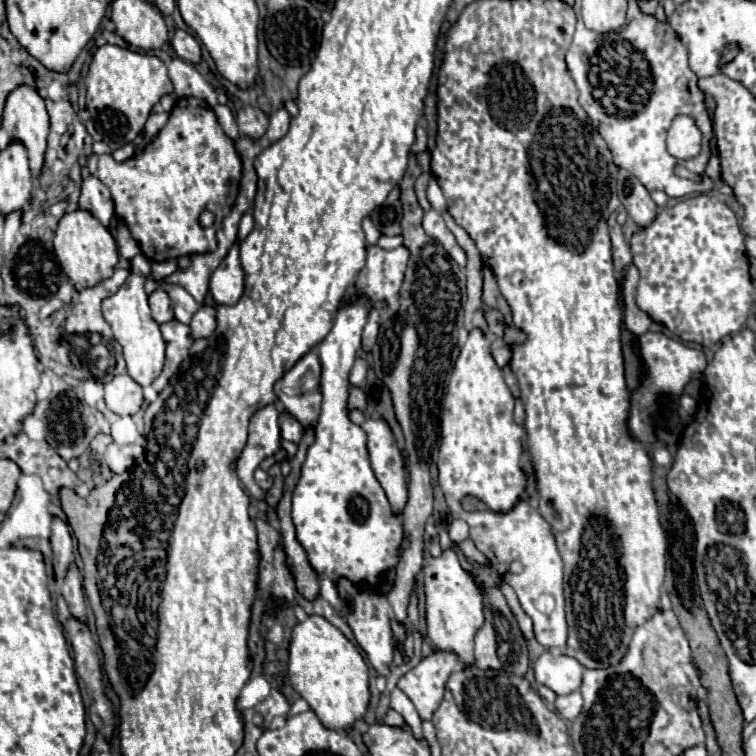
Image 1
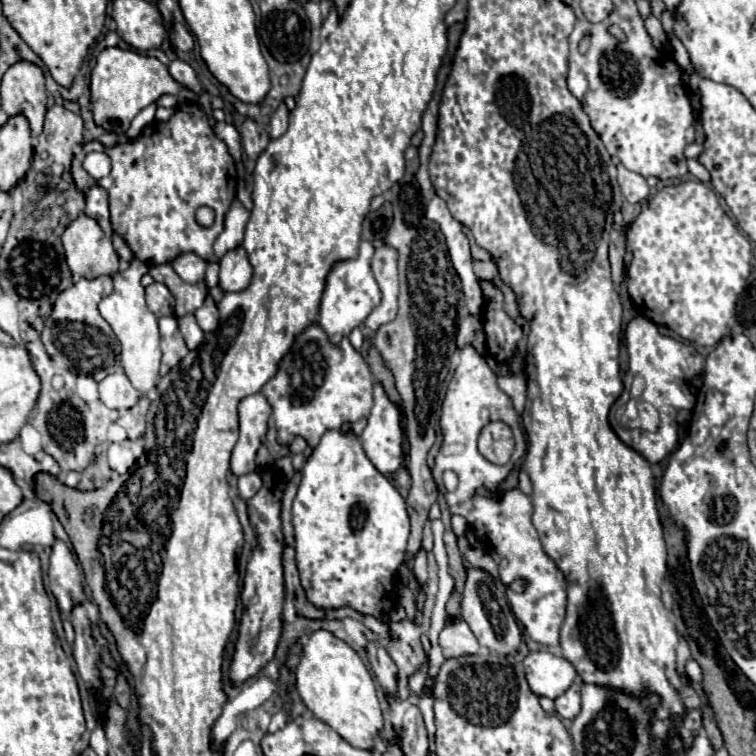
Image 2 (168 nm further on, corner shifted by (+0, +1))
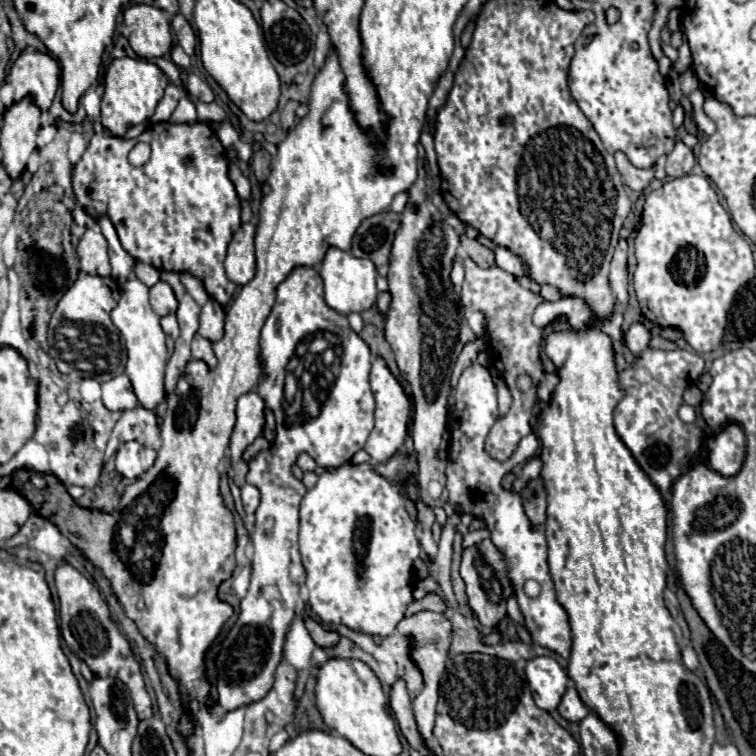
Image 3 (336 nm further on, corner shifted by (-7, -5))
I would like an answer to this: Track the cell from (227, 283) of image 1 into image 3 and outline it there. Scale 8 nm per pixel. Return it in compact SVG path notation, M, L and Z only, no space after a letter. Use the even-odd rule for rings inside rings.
M244 223L232 237L226 253L226 275L236 285L246 285L256 275L256 253L254 253L254 223Z

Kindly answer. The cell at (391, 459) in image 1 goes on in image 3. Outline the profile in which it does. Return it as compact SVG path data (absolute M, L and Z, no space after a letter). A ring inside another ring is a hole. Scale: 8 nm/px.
M374 359L372 373L370 373L370 387L376 397L376 425L364 445L364 451L376 461L376 463L388 463L404 445L404 439L408 435L408 421L410 421L410 399L406 397L400 383L394 379L394 375L388 371L384 359Z

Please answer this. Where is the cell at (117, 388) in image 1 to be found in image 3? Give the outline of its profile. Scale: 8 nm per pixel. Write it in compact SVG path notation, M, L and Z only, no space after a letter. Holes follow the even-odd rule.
M118 375L108 383L102 383L102 403L110 411L126 411L138 405L138 397L126 375Z

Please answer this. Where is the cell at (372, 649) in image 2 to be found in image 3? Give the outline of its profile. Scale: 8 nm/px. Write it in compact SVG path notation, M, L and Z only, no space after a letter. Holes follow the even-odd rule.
M398 679L398 681L392 685L392 689L390 689L390 707L392 707L392 711L394 711L394 717L396 717L398 725L400 725L400 731L402 731L402 735L408 739L408 743L410 743L420 755L432 755L432 753L424 747L424 743L422 743L420 735L418 735L416 721L414 721L414 715L412 715L410 695L408 695L408 691L406 691L404 681L400 681L400 679Z

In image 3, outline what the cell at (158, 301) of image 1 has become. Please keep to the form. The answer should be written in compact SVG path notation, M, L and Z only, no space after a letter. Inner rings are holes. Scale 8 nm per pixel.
M158 281L150 289L150 305L152 305L152 309L158 317L174 315L176 309L178 309L178 301L176 301L176 295L174 295L172 287L164 281Z

